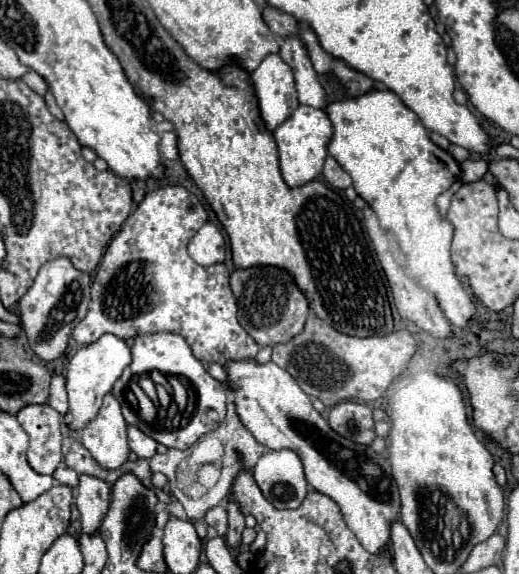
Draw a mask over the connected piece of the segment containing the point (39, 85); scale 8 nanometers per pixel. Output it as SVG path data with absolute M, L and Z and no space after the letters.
M29 70L29 74L25 74L21 80L23 80L23 82L27 82L27 84L29 84L29 88L31 88L33 92L37 92L39 96L43 96L43 98L45 98L45 94L47 94L47 84L45 84L45 80L43 80L41 76L37 76L37 72Z

